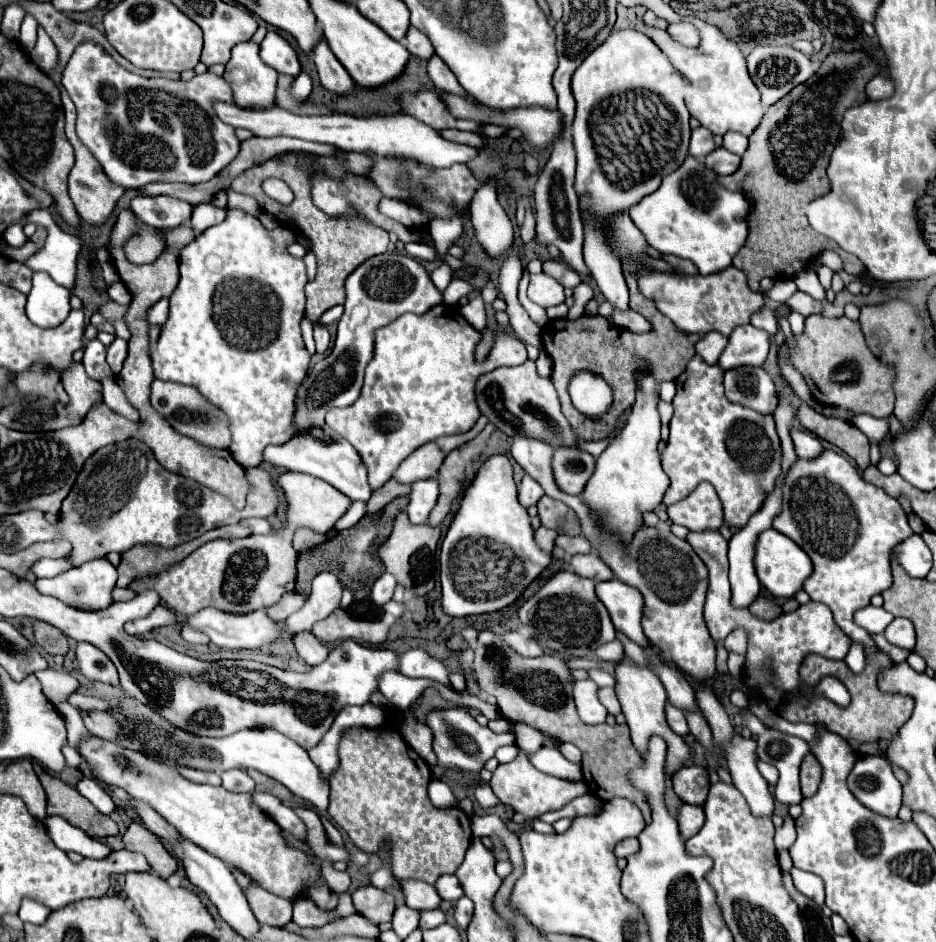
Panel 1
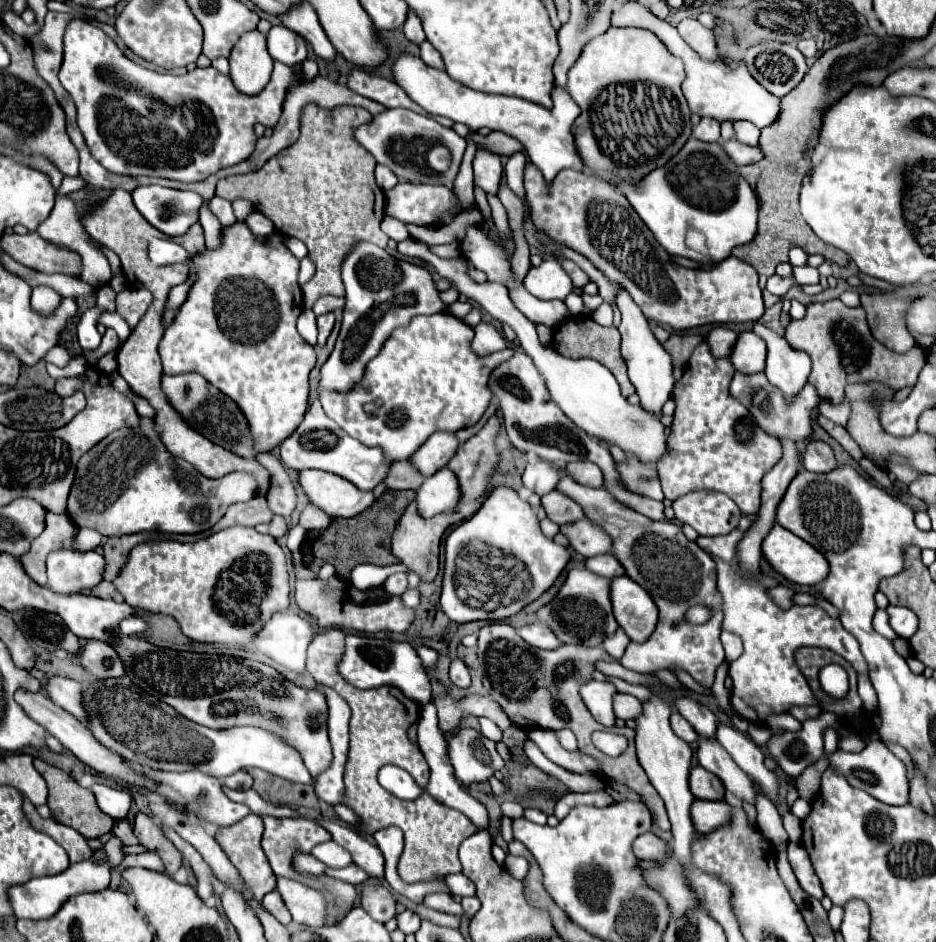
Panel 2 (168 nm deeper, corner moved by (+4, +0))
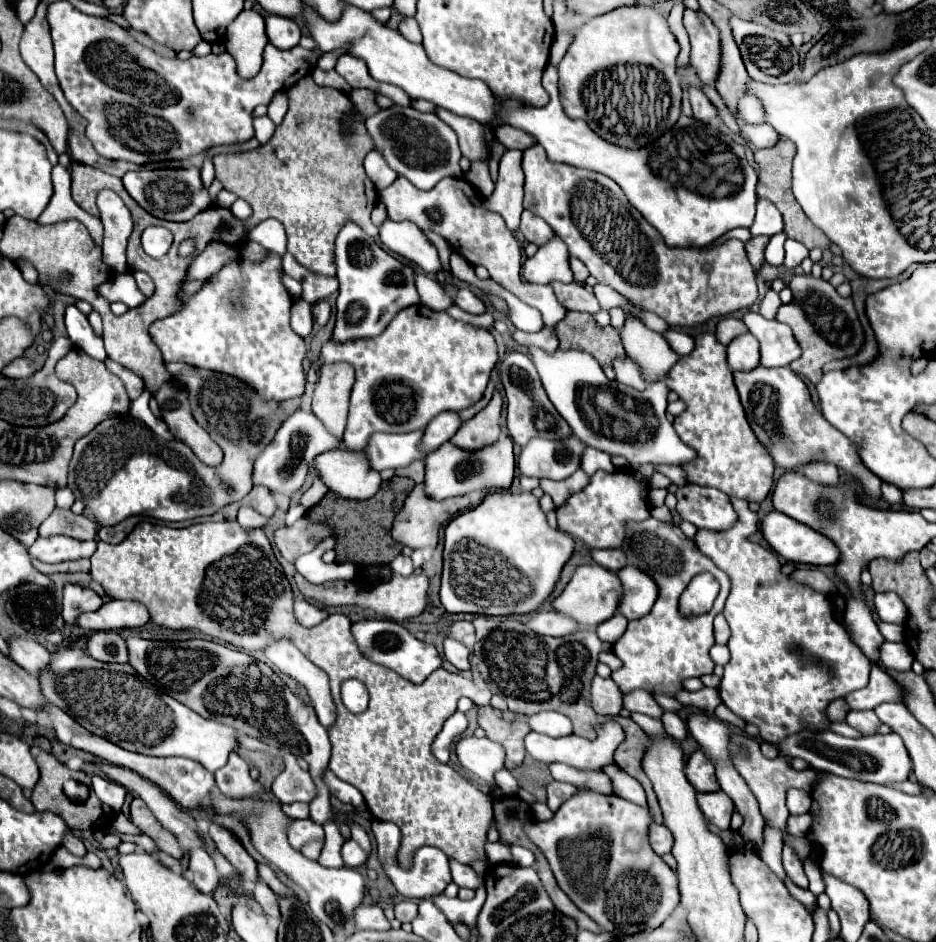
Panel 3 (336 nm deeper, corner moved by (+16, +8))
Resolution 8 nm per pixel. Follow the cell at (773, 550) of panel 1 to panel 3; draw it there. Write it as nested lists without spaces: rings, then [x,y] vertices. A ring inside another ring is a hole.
[[[772,511],[766,515],[766,519],[762,521],[762,533],[766,537],[766,541],[770,543],[770,547],[784,559],[794,561],[794,563],[810,563],[810,565],[834,565],[838,563],[840,551],[834,545],[832,539],[828,539],[826,535],[814,531],[812,527],[780,513],[780,511]]]

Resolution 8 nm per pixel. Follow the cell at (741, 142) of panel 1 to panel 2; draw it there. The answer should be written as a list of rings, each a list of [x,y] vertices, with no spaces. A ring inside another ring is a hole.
[[[736,121],[734,123],[734,137],[740,141],[740,143],[746,143],[746,145],[754,145],[758,143],[758,137],[760,137],[760,129],[752,123],[744,123],[744,121]]]

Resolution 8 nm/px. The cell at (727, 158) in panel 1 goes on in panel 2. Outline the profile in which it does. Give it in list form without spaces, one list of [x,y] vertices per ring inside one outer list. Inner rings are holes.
[[[724,141],[720,143],[722,149],[726,151],[726,155],[734,161],[736,167],[740,165],[750,165],[750,163],[756,163],[762,159],[760,155],[760,149],[758,147],[748,147],[748,145],[742,145],[738,141]]]

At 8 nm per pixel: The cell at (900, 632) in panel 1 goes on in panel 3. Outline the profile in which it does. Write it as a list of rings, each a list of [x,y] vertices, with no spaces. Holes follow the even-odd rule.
[[[876,593],[874,605],[876,605],[878,617],[886,623],[904,625],[908,619],[908,609],[896,593]]]

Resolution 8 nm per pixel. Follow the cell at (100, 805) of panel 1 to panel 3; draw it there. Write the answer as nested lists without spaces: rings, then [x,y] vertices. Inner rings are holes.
[[[94,775],[92,777],[92,787],[94,787],[94,793],[98,795],[98,799],[102,803],[106,803],[108,807],[112,807],[114,811],[120,811],[122,805],[124,805],[124,799],[126,799],[126,789],[110,779],[104,779],[104,777],[98,777]]]

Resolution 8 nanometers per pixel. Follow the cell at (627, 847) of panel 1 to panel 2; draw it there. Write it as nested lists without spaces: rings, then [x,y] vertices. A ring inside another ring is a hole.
[[[644,833],[644,835],[640,835],[640,837],[634,839],[632,853],[638,859],[656,861],[656,859],[666,857],[666,843],[660,837],[656,837],[654,833]]]

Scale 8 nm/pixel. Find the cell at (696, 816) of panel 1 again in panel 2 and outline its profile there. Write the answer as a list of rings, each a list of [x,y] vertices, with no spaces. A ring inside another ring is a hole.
[[[694,801],[692,803],[692,823],[696,833],[710,833],[712,829],[728,821],[730,807],[724,801]]]

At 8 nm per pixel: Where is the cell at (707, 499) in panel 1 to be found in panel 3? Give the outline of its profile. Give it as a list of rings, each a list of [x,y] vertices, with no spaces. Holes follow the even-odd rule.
[[[686,485],[678,489],[676,497],[678,497],[676,511],[680,513],[680,517],[684,521],[690,521],[698,529],[726,531],[738,521],[738,515],[728,495],[718,489]]]

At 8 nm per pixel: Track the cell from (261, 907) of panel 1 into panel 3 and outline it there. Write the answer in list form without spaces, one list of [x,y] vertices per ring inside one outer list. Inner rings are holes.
[[[258,883],[254,887],[254,899],[260,903],[260,907],[264,909],[266,915],[278,919],[280,911],[278,911],[278,897],[274,895],[274,891],[266,885],[266,883]]]

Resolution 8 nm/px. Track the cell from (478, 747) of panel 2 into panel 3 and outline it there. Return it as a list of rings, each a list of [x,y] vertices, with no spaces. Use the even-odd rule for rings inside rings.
[[[466,737],[466,739],[458,741],[456,753],[458,753],[458,759],[464,769],[476,773],[478,777],[482,777],[484,781],[494,785],[494,789],[492,789],[492,795],[494,795],[498,789],[498,785],[494,781],[494,773],[504,769],[504,757],[506,757],[504,747],[496,741],[490,741],[488,737],[484,737],[484,739]]]

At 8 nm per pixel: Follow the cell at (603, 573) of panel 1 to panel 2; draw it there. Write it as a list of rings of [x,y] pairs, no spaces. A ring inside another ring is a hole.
[[[604,553],[604,555],[596,555],[596,557],[590,557],[584,561],[584,567],[600,577],[606,577],[606,579],[614,579],[614,577],[620,577],[624,575],[624,569],[620,569],[620,563],[610,555],[610,553]]]

